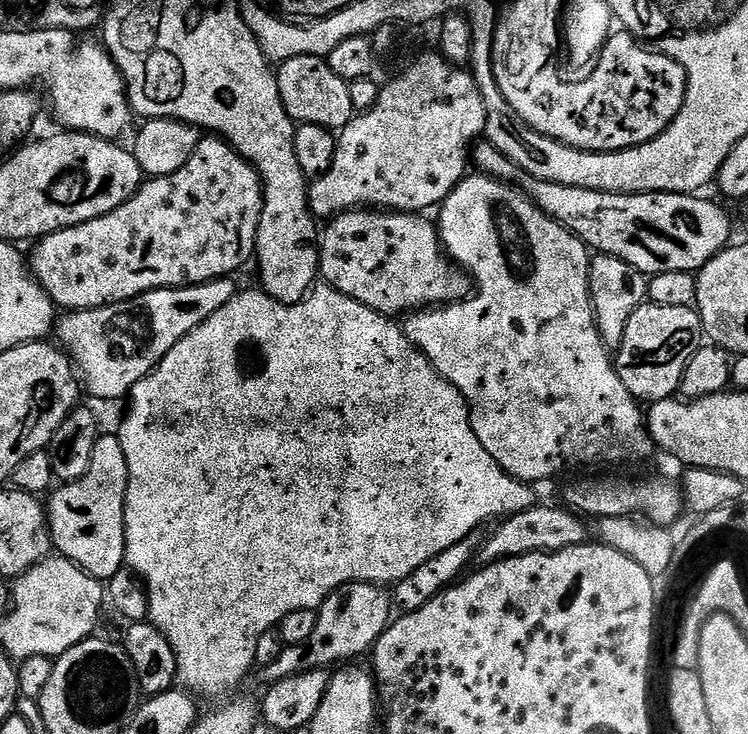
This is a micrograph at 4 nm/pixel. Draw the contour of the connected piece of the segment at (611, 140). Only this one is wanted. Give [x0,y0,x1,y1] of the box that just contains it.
[492,10,688,152]

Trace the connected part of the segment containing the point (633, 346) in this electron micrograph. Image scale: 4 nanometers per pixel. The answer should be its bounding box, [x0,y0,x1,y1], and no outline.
[614,302,705,402]

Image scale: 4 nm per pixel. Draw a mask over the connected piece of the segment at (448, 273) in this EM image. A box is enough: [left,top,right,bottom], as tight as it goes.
[318,210,474,318]

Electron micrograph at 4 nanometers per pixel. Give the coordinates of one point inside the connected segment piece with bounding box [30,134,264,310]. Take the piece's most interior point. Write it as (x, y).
(199, 224)

